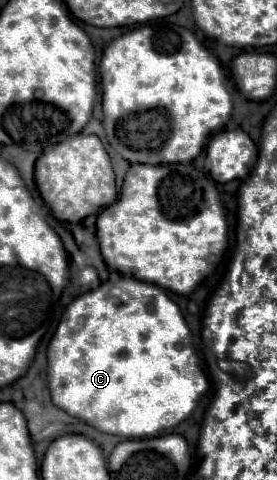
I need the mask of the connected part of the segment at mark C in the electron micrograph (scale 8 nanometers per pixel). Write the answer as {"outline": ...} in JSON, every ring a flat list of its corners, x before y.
{"outline":[[124,276,116,282,104,282,66,306,48,344,48,388,52,402,106,434,120,438,158,436,162,430,188,418,208,388,208,378,198,364,194,348,182,348,186,338,190,338,190,330,182,312,162,288]]}

